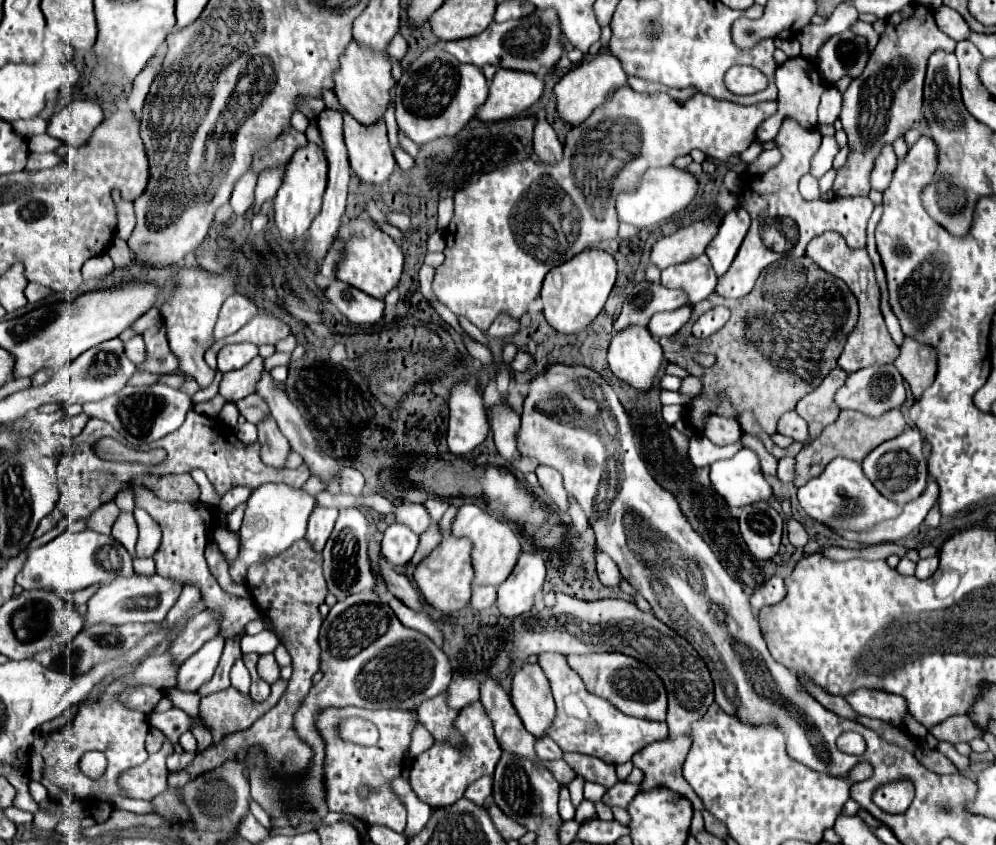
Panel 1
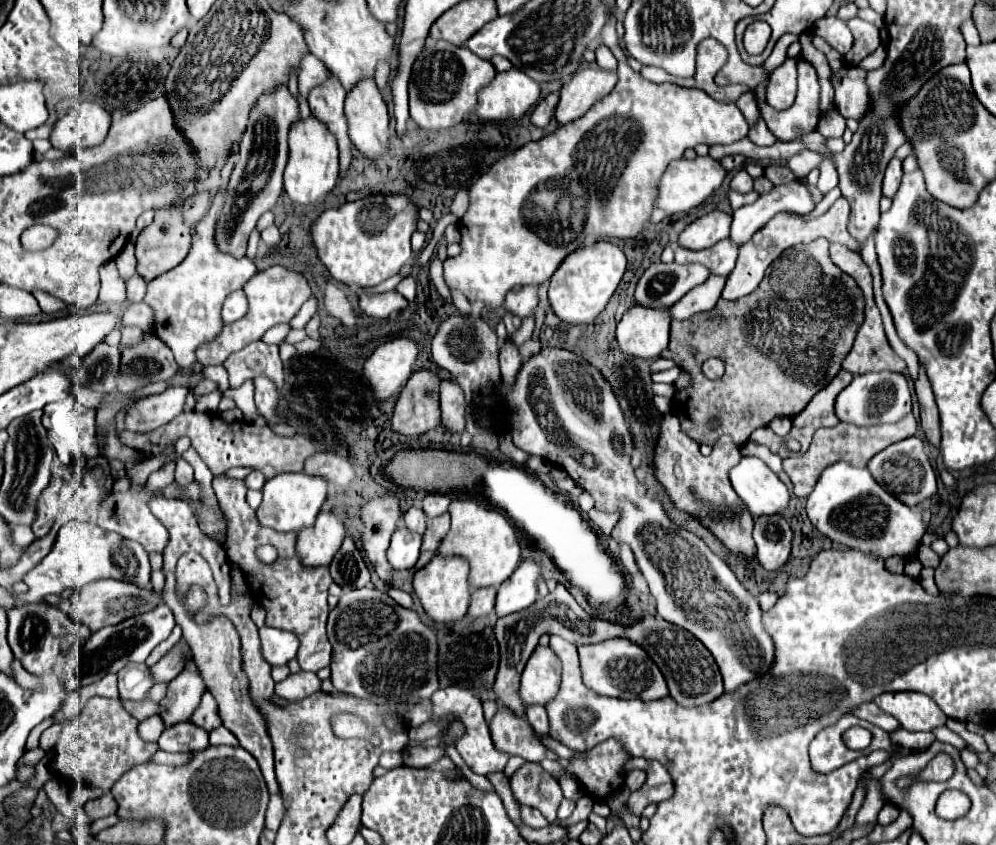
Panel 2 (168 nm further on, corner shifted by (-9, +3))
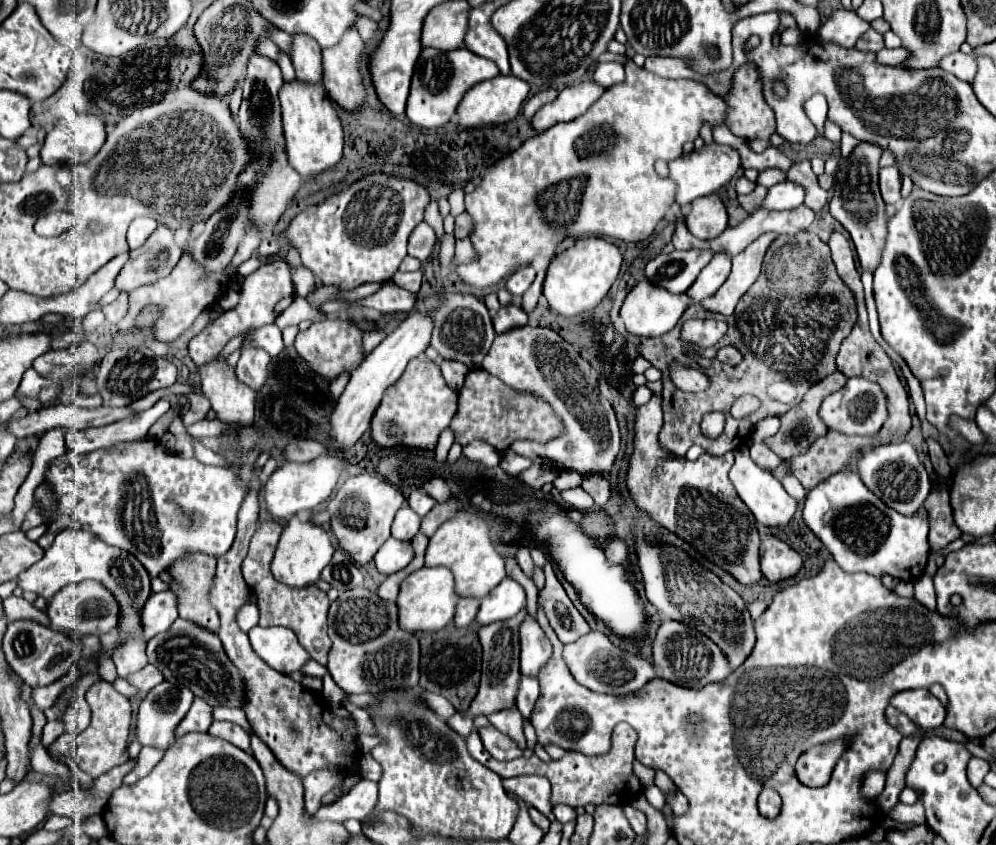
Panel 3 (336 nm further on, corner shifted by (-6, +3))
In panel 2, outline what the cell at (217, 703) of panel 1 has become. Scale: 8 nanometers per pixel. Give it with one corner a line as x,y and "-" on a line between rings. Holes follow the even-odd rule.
299,672
299,674
291,674
289,678
285,678
283,682
275,684
275,694
279,698
285,698
289,702
307,698
313,692
321,690
321,680
317,678
315,672

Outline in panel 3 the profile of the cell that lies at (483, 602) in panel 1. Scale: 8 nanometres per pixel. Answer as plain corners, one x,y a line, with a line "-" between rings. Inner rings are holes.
460,598
458,606
456,606
454,624
456,624
458,628
468,626
468,624
476,618
478,608
480,608
480,600
478,600
478,598

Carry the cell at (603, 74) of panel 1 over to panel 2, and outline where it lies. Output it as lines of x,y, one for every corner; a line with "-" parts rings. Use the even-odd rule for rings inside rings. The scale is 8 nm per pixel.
581,68
577,74
573,74
569,84
561,88
561,100
555,108
555,120
559,124
567,124
581,118
597,100
607,96
615,88
615,84
615,72

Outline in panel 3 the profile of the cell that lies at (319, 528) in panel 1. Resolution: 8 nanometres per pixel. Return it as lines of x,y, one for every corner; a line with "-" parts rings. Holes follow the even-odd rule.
294,516
288,520
288,524
280,536
280,542
278,542
278,548
276,548
276,554
272,560
272,574
276,580
280,580
288,586
296,586
296,588
314,584
314,582
318,582
324,566
332,560
334,550
336,548
334,548
330,532
326,532
322,526
318,526
310,520
302,522

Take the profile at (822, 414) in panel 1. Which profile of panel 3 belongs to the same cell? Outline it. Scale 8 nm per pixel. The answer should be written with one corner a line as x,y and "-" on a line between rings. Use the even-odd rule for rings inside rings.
834,372
834,374
826,376
826,380
814,384
814,388
810,388
810,392
806,392
806,396
802,398
802,404
794,406
790,412
786,412
786,414
780,418
780,420
782,420
780,430
778,430
772,438
766,440
768,448
770,448
772,452
776,452
782,460
788,460
790,456
796,456
796,454
806,452
806,450
810,448
810,444
812,444
818,436
822,436
822,434
828,432
828,426
824,424
824,420
822,420
820,414
818,414
822,400
824,400
828,394
840,390
840,388
846,384
846,380
848,380
848,378
846,378
842,372

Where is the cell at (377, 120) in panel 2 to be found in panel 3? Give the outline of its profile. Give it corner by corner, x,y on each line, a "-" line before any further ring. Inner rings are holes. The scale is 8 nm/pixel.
356,28
346,32
342,44
322,50
326,64
326,92
346,112
356,114
366,100
362,76
364,44

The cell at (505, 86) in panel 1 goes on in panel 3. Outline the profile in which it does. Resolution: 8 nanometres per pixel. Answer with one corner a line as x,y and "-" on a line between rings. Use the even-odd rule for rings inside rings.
498,74
496,78
478,82
474,88
470,88
470,92
464,96
462,104
458,106
458,112
456,112
458,122
462,126
482,126
482,124
510,122
520,112
520,106
524,104
528,94
530,94
530,86
524,80
518,80
512,74
508,74
508,76

